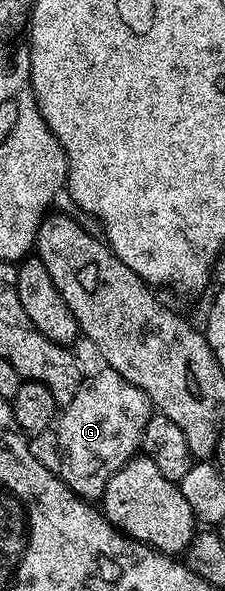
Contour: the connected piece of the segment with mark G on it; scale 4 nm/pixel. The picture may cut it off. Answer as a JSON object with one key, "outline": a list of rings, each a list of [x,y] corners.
{"outline":[[[101,368],[98,374],[84,379],[80,388],[75,392],[75,400],[67,404],[60,411],[55,422],[61,449],[61,479],[75,491],[79,497],[86,500],[97,500],[104,495],[105,485],[134,457],[141,449],[143,428],[147,428],[147,420],[155,412],[155,407],[143,391],[135,384],[131,384],[117,370]]]}

